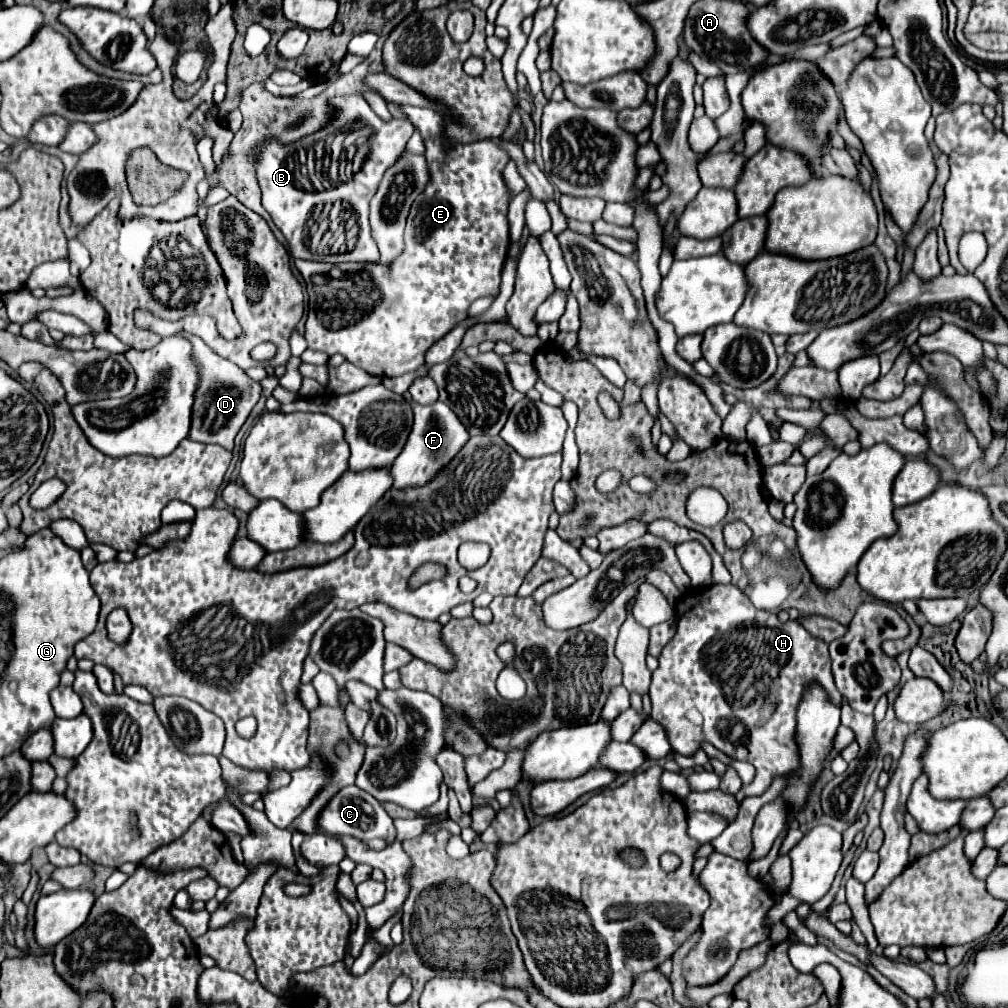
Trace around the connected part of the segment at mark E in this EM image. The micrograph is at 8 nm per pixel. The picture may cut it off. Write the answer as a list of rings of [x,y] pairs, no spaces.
[[[402,105],[400,110],[421,131],[425,139],[425,159],[429,183],[413,201],[405,227],[405,251],[385,267],[383,263],[315,263],[295,261],[309,291],[309,317],[305,339],[309,349],[327,355],[341,353],[353,365],[375,377],[399,377],[417,371],[423,365],[423,353],[455,325],[467,319],[469,305],[485,295],[497,295],[501,269],[509,249],[507,203],[509,193],[501,177],[509,157],[503,149],[487,141],[451,143],[445,135],[445,123],[431,109]]]

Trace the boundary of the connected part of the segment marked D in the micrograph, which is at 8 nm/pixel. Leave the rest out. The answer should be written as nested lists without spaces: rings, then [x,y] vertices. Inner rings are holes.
[[[185,335],[185,337],[193,343],[193,359],[197,359],[197,363],[201,363],[201,383],[197,383],[189,439],[201,441],[201,443],[217,443],[231,451],[235,435],[239,433],[241,425],[245,423],[251,409],[255,407],[255,403],[261,397],[261,385],[257,381],[253,381],[235,363],[213,353],[197,337],[193,337],[193,335],[191,337]]]

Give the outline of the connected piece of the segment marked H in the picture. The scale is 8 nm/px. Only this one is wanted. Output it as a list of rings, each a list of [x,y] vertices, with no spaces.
[[[713,585],[705,591],[691,587],[681,595],[675,611],[679,619],[677,633],[663,647],[659,667],[653,671],[649,687],[653,703],[651,717],[669,729],[669,741],[675,751],[693,753],[699,749],[701,741],[709,741],[725,755],[751,763],[757,769],[757,785],[751,783],[743,787],[737,793],[737,799],[741,803],[743,797],[761,795],[777,777],[797,767],[797,747],[793,741],[797,723],[795,709],[805,683],[817,679],[829,691],[833,701],[837,701],[837,705],[841,703],[841,693],[837,691],[831,675],[827,643],[811,637],[797,621],[781,623],[775,613],[753,607],[751,599],[735,585]]]

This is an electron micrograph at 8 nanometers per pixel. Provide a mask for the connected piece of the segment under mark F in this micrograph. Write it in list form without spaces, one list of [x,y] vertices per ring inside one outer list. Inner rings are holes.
[[[435,401],[431,405],[413,403],[413,413],[415,413],[415,423],[409,433],[407,445],[403,447],[401,455],[395,459],[391,467],[391,475],[395,479],[393,487],[397,489],[409,487],[409,485],[425,485],[427,481],[431,481],[437,475],[437,471],[443,469],[469,439],[469,433],[463,427],[463,423],[441,401]]]

